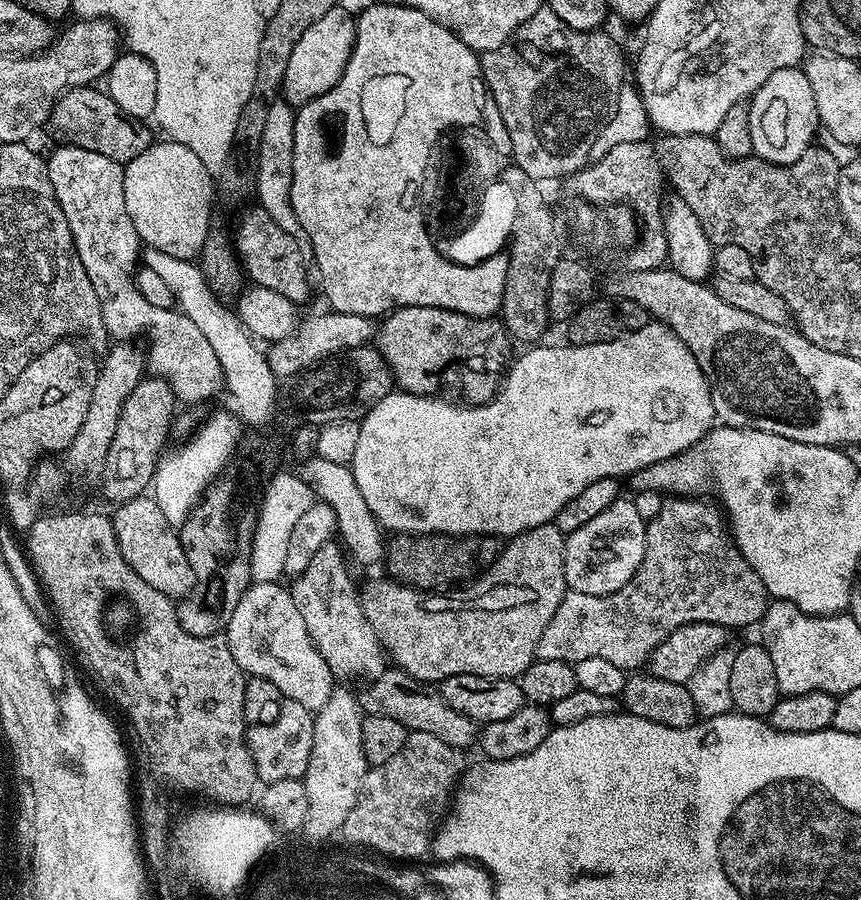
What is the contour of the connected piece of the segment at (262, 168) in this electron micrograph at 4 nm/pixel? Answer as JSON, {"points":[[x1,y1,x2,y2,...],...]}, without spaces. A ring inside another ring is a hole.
{"points":[[277,102,273,104,270,111,266,114,266,126,262,130,262,142,258,150,256,159,256,186,254,196,260,199,259,207,286,234,290,234,298,241,307,241,306,230,298,222,294,214,294,206,290,206,290,182,292,181,292,159,294,158,294,122,296,121,296,112,293,105,287,102]]}

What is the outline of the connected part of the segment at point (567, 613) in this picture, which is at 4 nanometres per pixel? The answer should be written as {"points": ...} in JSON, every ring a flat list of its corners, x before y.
{"points":[[668,498,664,505,656,512,656,517,647,521,644,529,644,557,638,566,638,570,630,578,630,582,626,582,626,586,622,586,618,590,614,590,610,594,582,594,581,592,565,591,562,602,558,606,558,610,554,610,554,618,550,618,550,622,546,626,546,630,542,630,542,638,538,642,537,657,541,660,557,660,558,662,566,662,575,666,578,662,582,662,582,658,606,658,606,662,614,662,614,666,625,670,636,670,640,663,647,661,651,657,653,650,659,646,664,639,670,634,674,634,674,630,678,630,678,626,686,626,694,622,710,622,711,624,720,624,723,628,735,630,735,628,748,628,759,625,763,620,766,610,770,603,770,597,766,586,762,582,762,578,758,578,758,574,754,570,754,566,750,566,750,562,744,560,736,541,732,539,729,525,726,523,725,517,722,515,721,509,715,503,711,504,708,500,700,500,704,498]]}

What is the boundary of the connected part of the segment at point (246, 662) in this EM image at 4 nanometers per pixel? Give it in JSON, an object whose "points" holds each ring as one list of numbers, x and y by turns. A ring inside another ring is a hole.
{"points":[[280,582,249,583,242,594,238,606,234,606,234,614,230,614,230,622,226,629,226,639,230,646,230,654,234,654,234,662,248,676,266,678,266,682,274,682,285,700,302,702,308,711,315,714,330,698,334,687,334,677,330,666,326,666,326,658,318,654,310,634,306,634,306,626,302,622,302,614,298,614,298,606,294,606,294,598,287,587]]}

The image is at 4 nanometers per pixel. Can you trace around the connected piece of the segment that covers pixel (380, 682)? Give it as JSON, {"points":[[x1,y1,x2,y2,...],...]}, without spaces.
{"points":[[392,666,378,678,367,681,363,685,364,693,359,693,360,710,364,716,381,716,382,718,394,718,394,722,402,722,409,732,421,732,422,734,434,734,434,738,446,742,446,746,454,746,461,750,475,745,478,740,478,725,476,721,466,718,466,714,458,714,446,706,439,691,432,692,423,680,416,680,410,674,401,672,399,668]]}

